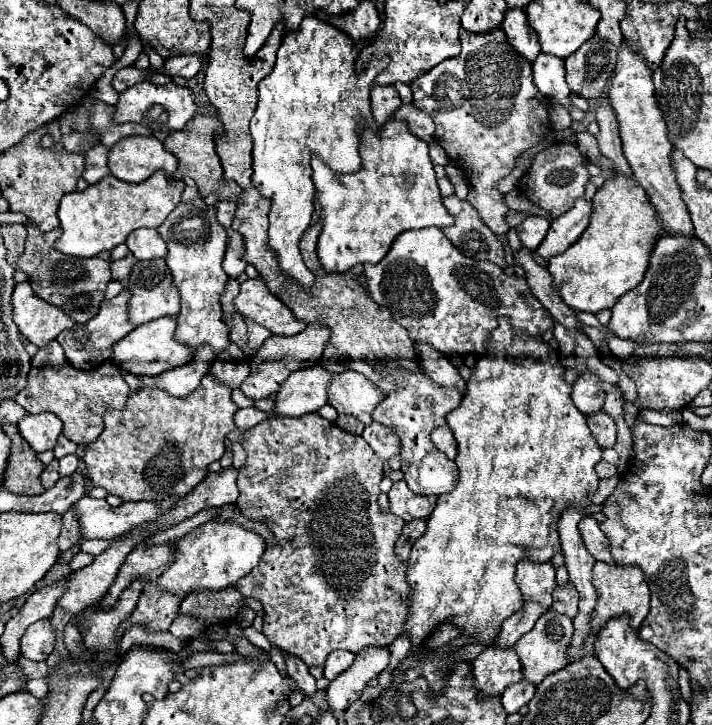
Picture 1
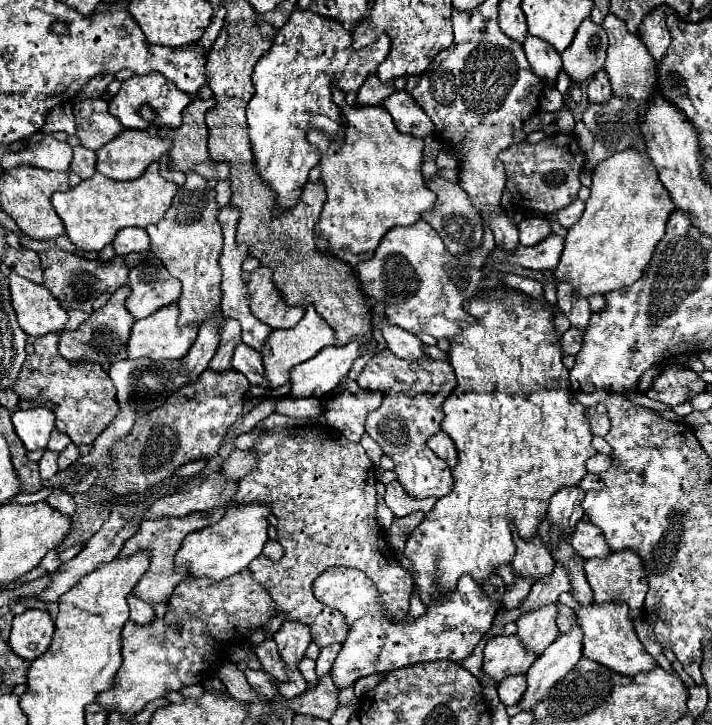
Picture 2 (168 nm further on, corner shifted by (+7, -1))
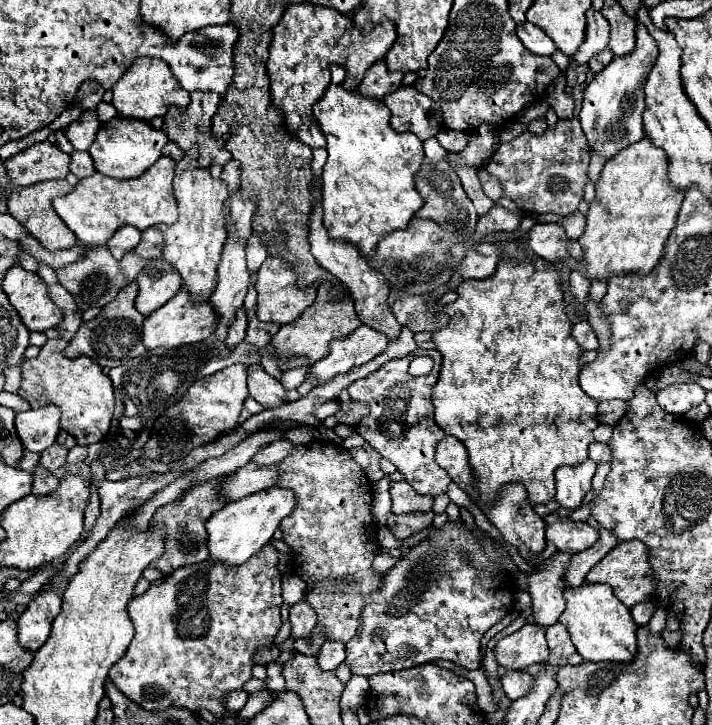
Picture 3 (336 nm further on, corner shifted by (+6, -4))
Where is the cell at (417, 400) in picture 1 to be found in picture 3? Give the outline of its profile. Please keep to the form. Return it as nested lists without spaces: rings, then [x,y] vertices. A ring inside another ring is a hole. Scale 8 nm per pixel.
[[[422,350],[404,356],[394,358],[386,362],[382,368],[372,372],[370,376],[356,380],[348,386],[350,398],[356,402],[364,402],[370,406],[370,414],[364,416],[356,432],[372,446],[376,448],[386,460],[390,460],[398,472],[404,474],[404,480],[424,496],[440,496],[446,492],[452,478],[444,468],[440,468],[434,462],[434,448],[436,444],[446,436],[440,426],[434,422],[434,406],[432,404],[432,389],[439,379],[440,366],[442,366],[442,354],[438,350]],[[416,356],[430,356],[434,366],[429,375],[412,376],[408,374],[408,364]]]

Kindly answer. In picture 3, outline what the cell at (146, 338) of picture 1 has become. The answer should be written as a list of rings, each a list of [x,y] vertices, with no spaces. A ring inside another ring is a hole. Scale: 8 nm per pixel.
[[[180,290],[172,300],[168,300],[164,306],[160,306],[156,312],[152,312],[142,326],[142,344],[146,350],[154,348],[182,348],[188,344],[196,344],[208,338],[208,334],[216,328],[216,314],[208,302],[192,304],[190,294],[186,290]]]

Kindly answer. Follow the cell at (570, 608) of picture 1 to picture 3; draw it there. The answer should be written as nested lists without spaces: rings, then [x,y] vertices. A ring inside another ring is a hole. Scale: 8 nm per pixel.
[[[552,624],[548,630],[546,630],[546,638],[548,638],[548,648],[550,648],[550,658],[548,662],[552,664],[564,664],[566,656],[574,654],[576,648],[570,640],[570,632],[564,624]]]

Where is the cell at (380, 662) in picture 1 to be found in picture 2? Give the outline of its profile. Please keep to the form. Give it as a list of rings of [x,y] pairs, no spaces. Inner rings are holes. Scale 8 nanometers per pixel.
[[[353,567],[327,569],[315,579],[313,591],[323,604],[341,611],[350,626],[349,637],[331,669],[333,681],[339,689],[353,685],[359,677],[365,675],[385,673],[423,661],[449,659],[459,663],[473,653],[475,645],[491,629],[493,617],[501,607],[501,603],[489,599],[487,593],[469,575],[461,575],[453,591],[443,593],[441,599],[433,599],[427,611],[411,621],[391,621],[391,617],[381,611],[383,605],[373,581],[367,579],[363,571]]]

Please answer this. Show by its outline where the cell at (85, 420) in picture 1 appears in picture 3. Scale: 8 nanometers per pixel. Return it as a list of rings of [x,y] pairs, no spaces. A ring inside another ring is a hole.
[[[56,338],[48,340],[36,358],[24,360],[22,364],[22,386],[20,396],[30,402],[32,408],[42,408],[54,404],[60,408],[62,418],[60,426],[68,434],[76,438],[80,446],[88,446],[100,442],[112,422],[114,410],[114,390],[110,378],[102,372],[98,364],[94,364],[88,356],[80,358],[66,358],[62,350],[66,348],[66,340]]]

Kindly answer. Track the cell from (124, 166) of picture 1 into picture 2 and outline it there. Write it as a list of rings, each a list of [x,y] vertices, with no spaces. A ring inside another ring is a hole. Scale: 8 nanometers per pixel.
[[[125,129],[121,131],[113,141],[103,145],[97,151],[97,171],[103,173],[109,179],[115,181],[127,181],[141,177],[143,171],[157,161],[161,155],[169,153],[171,149],[171,139],[169,137],[159,137],[159,135],[149,135],[147,131],[137,131],[137,129]]]

